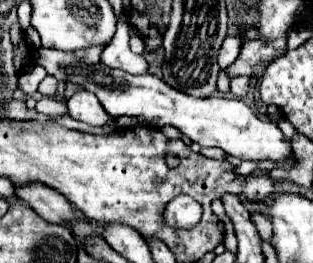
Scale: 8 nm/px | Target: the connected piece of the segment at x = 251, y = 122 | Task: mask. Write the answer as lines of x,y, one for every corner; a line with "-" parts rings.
37,50
37,64
41,64
47,74
57,80
71,80
87,90
91,90
103,108
111,116
137,116
141,122
147,122
153,128
161,128
165,124
175,126
189,140
199,142
201,146
217,146
227,154
241,160
285,160
291,156
291,144
283,138
279,126
269,120
261,120
243,100
225,98
225,96
209,96
209,98
193,98
185,92
179,92
165,84
155,74
131,76
123,70
107,68
105,64
81,66
81,62
71,52
61,50

